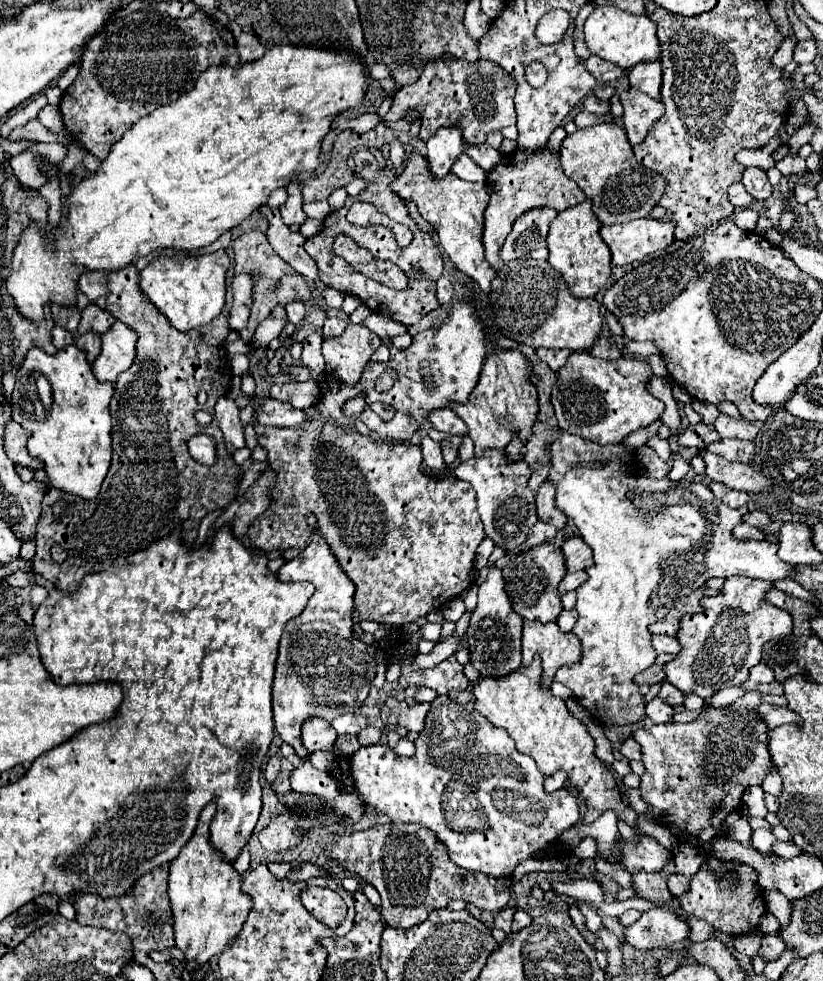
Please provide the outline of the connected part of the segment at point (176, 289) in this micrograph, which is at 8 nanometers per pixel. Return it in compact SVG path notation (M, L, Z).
M224 249L204 255L160 255L142 269L140 287L178 331L188 331L210 323L220 315L224 307L226 273L230 263L232 261Z

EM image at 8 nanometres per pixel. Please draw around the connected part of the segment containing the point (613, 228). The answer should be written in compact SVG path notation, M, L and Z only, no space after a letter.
M636 219L622 225L604 225L600 235L612 251L612 265L628 265L674 243L674 221Z

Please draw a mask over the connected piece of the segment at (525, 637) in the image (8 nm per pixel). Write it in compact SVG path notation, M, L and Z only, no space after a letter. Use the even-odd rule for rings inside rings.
M524 619L522 625L522 665L530 665L534 655L542 657L542 685L550 687L560 665L580 661L582 645L572 633L562 633L556 621L540 623L538 619Z

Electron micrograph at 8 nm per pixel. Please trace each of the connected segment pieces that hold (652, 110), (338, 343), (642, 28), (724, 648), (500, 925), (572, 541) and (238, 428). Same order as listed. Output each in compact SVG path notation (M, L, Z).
M632 87L620 93L620 103L624 107L624 129L632 145L640 143L648 125L652 125L652 121L656 121L664 113L664 103L660 99L652 99Z
M348 323L342 335L328 337L322 343L322 355L326 359L326 373L346 383L356 383L362 369L370 361L370 355L382 345L382 339L370 331L364 323Z
M612 3L598 5L596 11L588 15L586 25L584 25L584 39L586 39L588 49L594 55L606 61L612 61L624 69L632 69L636 63L642 63L642 61L654 61L660 55L656 23L646 15L632 15Z
M728 577L718 595L704 597L702 613L684 615L678 631L682 651L664 665L666 679L682 693L700 695L704 701L724 687L736 687L746 677L752 665L760 661L762 645L770 639L792 633L792 617L766 601L766 593L774 589L770 581L750 577Z
M510 907L498 911L498 913L494 915L494 927L496 927L496 929L502 929L502 931L506 931L506 933L510 933L512 915L514 915L514 909L510 909Z
M570 537L562 543L562 553L566 559L566 569L568 571L580 571L592 565L592 551L580 537Z
M224 395L218 399L216 403L216 419L218 425L224 433L226 439L226 447L230 453L234 453L236 449L244 447L244 433L242 433L242 423L240 423L240 407L236 405L236 401L230 395Z

